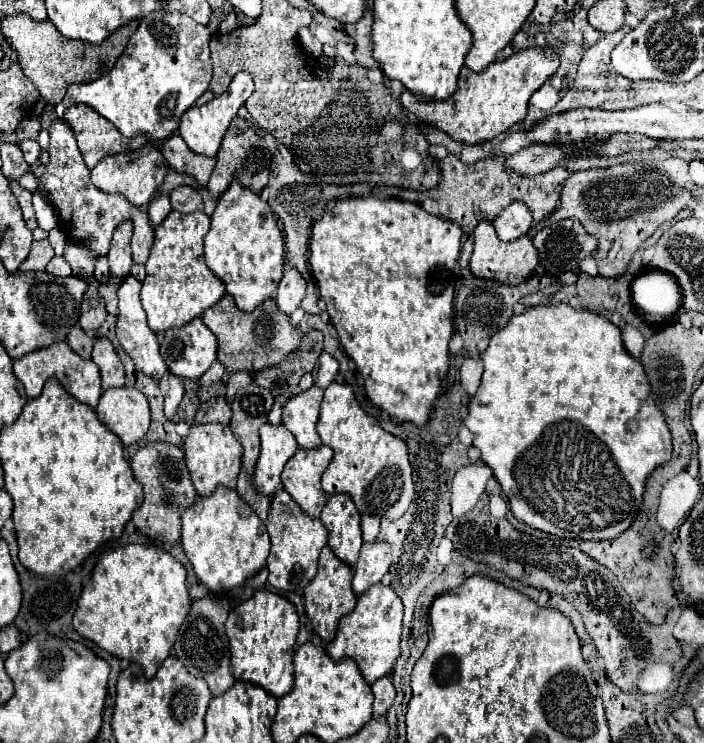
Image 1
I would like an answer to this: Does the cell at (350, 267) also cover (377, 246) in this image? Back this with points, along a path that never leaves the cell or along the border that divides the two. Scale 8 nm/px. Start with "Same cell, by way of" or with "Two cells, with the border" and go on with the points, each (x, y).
Same cell, by way of (348, 262), (363, 254)

